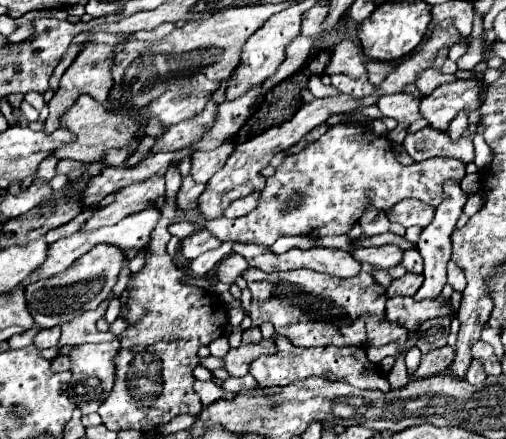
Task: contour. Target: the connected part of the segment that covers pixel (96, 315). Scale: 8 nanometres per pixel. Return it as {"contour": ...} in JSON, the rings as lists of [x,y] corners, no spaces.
{"contour":[[[110,296],[108,300],[104,300],[96,310],[92,312],[84,312],[76,318],[72,318],[70,322],[62,322],[60,328],[62,328],[62,336],[60,336],[60,342],[58,346],[76,346],[76,344],[82,344],[82,342],[108,342],[108,340],[120,339],[120,336],[112,336],[112,333],[100,332],[96,328],[96,322],[104,316],[106,312],[106,306],[108,302],[112,300],[114,296]]]}

